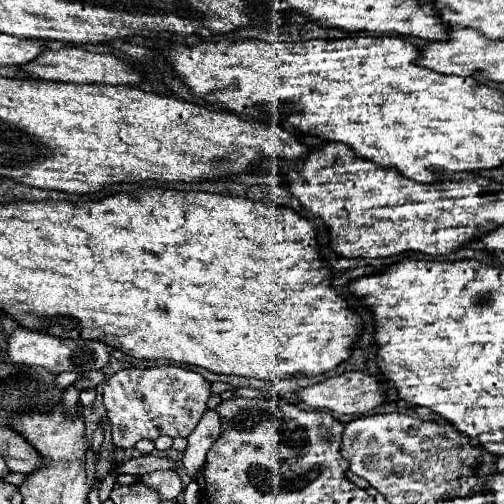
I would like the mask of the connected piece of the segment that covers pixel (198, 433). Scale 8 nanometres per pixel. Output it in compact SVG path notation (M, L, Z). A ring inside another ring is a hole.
M206 411L196 429L188 435L188 447L182 457L182 465L188 477L194 481L206 463L206 455L214 445L214 439L220 437L220 417L216 411Z

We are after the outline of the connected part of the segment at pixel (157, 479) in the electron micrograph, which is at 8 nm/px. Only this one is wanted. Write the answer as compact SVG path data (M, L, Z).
M154 471L146 473L138 479L138 483L154 489L162 499L174 501L182 491L182 481L176 471Z

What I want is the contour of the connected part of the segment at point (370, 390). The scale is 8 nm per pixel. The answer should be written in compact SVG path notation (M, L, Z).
M346 371L342 375L334 375L330 379L324 379L320 383L300 389L298 399L300 399L300 403L304 403L306 407L312 407L312 409L328 409L332 413L364 415L364 413L370 413L374 407L382 405L386 401L386 395L384 395L382 383L376 377L372 377L368 373Z

